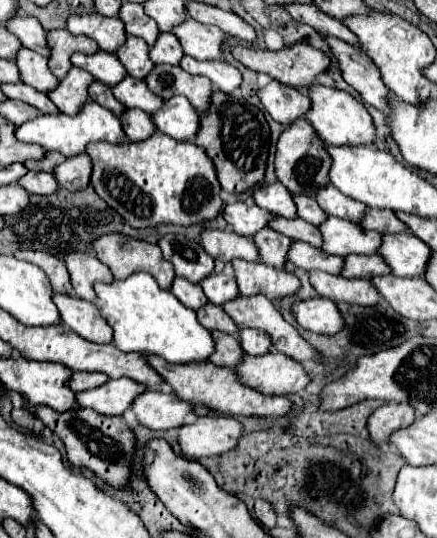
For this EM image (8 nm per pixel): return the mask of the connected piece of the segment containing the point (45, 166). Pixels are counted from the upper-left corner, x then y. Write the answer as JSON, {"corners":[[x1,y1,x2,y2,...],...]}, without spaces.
{"corners":[[45,152,45,156,41,160,27,160,23,162,27,170,37,170,37,172,53,172,53,168,57,164,61,164,61,160,65,160,65,156,61,156,59,152]]}

